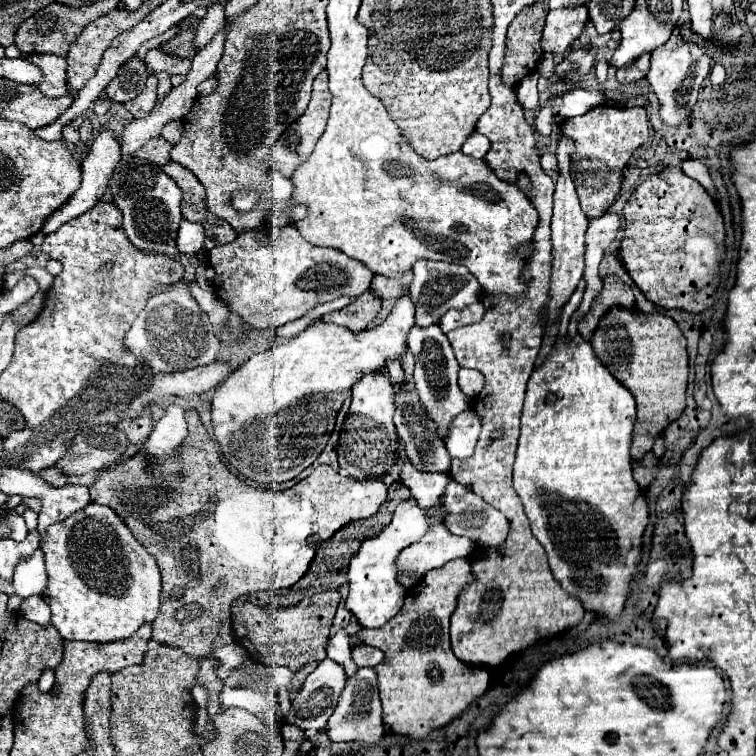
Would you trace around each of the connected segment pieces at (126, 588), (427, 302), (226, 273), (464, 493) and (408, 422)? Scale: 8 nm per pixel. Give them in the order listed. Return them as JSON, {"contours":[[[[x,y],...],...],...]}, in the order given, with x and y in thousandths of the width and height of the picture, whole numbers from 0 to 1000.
{"contours":[[[[122,664],[85,690],[63,696],[61,704],[63,709],[53,720],[63,751],[63,775],[56,791],[66,802],[69,825],[85,847],[164,847],[172,844],[188,825],[201,823],[206,817],[212,802],[212,754],[206,749],[206,741],[175,709],[175,704],[164,696],[164,690],[148,672]]],[[[553,344],[545,357],[548,357],[548,370],[542,376],[542,389],[545,389],[545,399],[550,402],[550,429],[553,431],[579,429],[582,421],[595,407],[614,407],[624,399],[632,399],[638,392],[638,378],[632,376],[632,370],[622,362],[616,352],[574,347],[574,344]]],[[[389,299],[328,304],[310,320],[278,331],[278,349],[286,357],[283,389],[331,434],[368,434],[405,418],[415,405],[450,392],[476,392],[492,378],[492,357],[434,325],[407,323]]],[[[598,632],[593,635],[593,643],[585,653],[585,669],[590,672],[587,693],[603,709],[616,709],[627,720],[635,720],[635,722],[661,722],[661,717],[667,717],[667,712],[672,709],[675,690],[667,685],[667,680],[661,680],[656,672],[643,667],[635,656],[624,653],[616,643],[606,640]]],[[[534,505],[532,511],[524,511],[521,519],[521,563],[526,571],[526,579],[534,585],[537,590],[537,603],[542,606],[542,611],[548,614],[550,622],[556,624],[595,624],[595,601],[585,585],[585,579],[579,577],[579,566],[574,563],[571,553],[561,545],[561,537],[556,534],[556,524],[550,519],[550,511],[545,505]]]]}

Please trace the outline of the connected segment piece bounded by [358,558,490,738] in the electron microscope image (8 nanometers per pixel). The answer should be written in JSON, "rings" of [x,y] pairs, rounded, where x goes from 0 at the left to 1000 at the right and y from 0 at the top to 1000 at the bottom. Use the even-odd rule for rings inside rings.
{"rings":[[[603,738],[598,743],[590,743],[582,751],[569,754],[558,770],[553,770],[534,791],[534,802],[519,823],[511,823],[503,833],[484,833],[479,831],[474,841],[479,844],[481,852],[495,854],[508,862],[508,878],[497,881],[497,894],[503,905],[503,926],[508,937],[508,955],[532,974],[545,974],[545,976],[561,976],[571,966],[585,963],[593,958],[598,950],[603,950],[611,939],[619,937],[630,923],[635,923],[646,907],[648,907],[648,892],[646,886],[632,886],[630,881],[619,881],[608,876],[598,857],[595,857],[595,839],[593,839],[593,820],[603,804],[603,791],[614,775],[619,775],[624,765],[622,743],[616,738]]]}

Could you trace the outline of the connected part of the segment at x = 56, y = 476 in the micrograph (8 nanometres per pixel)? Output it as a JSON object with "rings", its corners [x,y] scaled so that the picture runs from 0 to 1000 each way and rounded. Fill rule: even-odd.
{"rings":[[[58,619],[58,622],[50,624],[50,630],[53,630],[56,635],[61,635],[61,638],[63,638],[66,643],[71,643],[71,646],[90,640],[90,632],[87,632],[85,627],[79,627],[74,619]]]}

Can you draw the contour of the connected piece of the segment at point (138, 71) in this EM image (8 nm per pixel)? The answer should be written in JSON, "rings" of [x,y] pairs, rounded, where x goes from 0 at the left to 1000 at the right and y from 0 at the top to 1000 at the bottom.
{"rings":[[[177,74],[172,82],[167,82],[164,87],[159,87],[156,98],[140,114],[138,122],[151,135],[177,132],[190,119],[190,111],[193,111],[196,101],[198,101],[196,90],[183,79],[183,74]]]}

